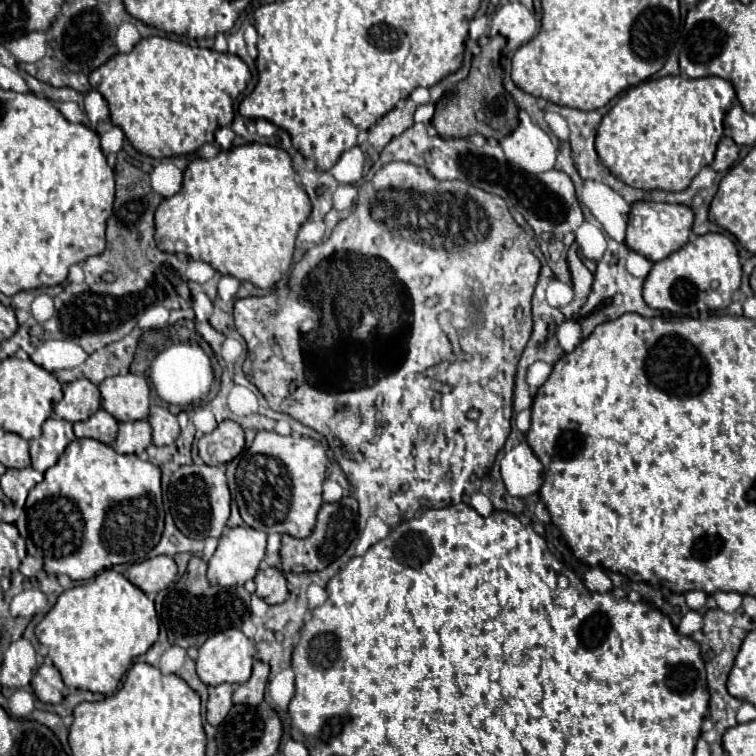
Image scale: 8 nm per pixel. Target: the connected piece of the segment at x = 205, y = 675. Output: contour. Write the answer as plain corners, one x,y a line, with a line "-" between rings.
226,629
212,635
200,649
196,659
196,671
202,683
206,685
220,685
220,683
244,683
250,679
252,661
256,655
254,643
240,631
240,629

